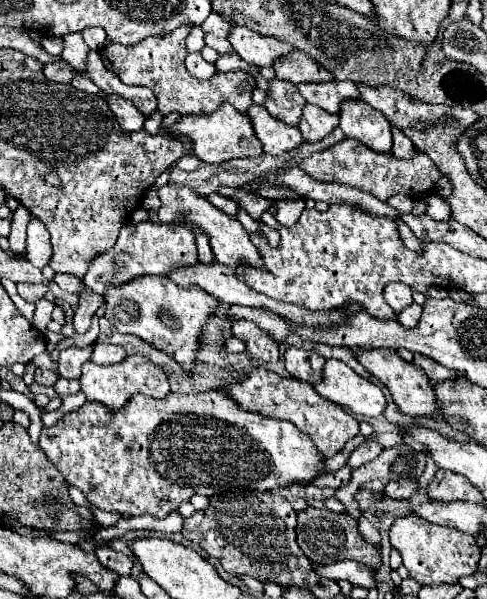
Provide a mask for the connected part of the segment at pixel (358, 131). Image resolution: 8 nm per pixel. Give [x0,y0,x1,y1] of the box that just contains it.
[339,100,391,152]

